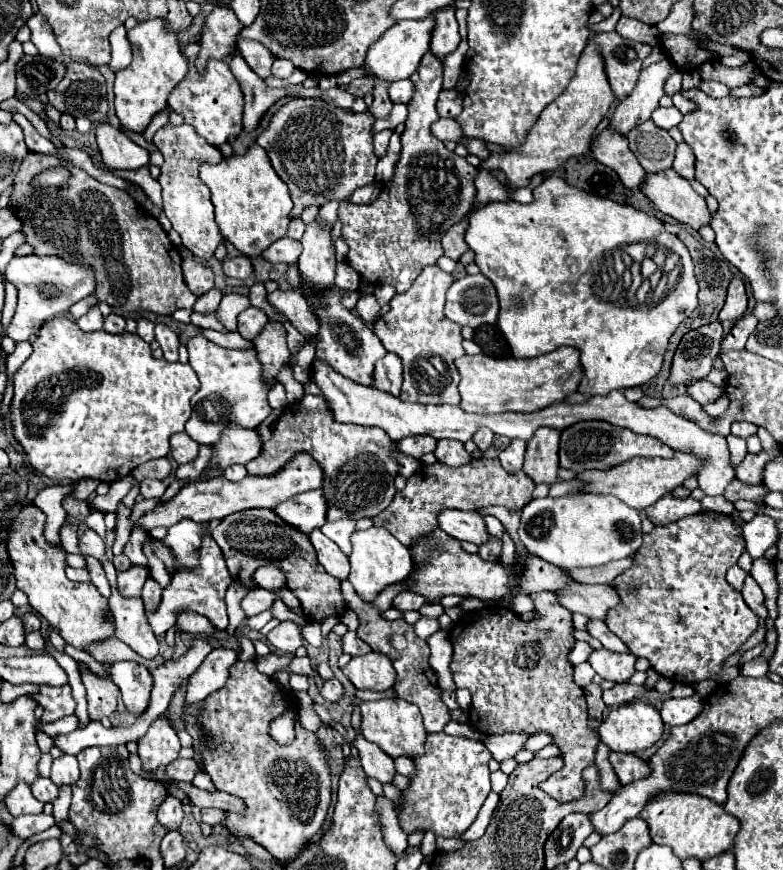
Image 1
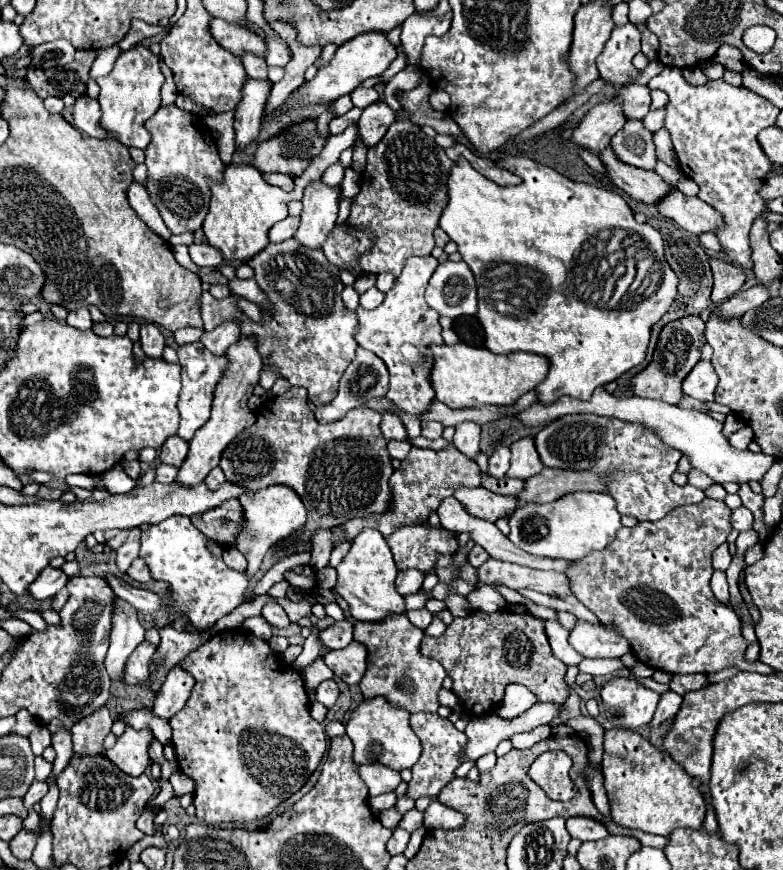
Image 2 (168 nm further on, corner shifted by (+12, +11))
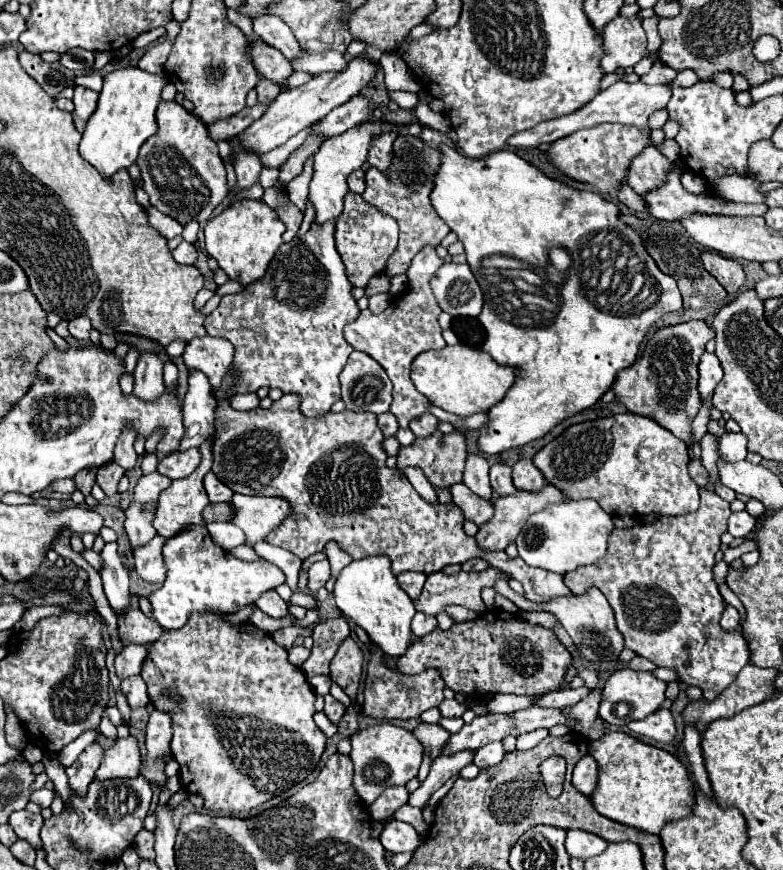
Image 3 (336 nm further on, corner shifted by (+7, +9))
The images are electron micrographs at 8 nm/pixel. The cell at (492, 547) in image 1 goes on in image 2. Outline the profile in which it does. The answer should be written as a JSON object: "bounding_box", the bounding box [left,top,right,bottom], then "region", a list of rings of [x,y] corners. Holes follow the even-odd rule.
{"bounding_box":[468,544,488,568],"region":[[[476,544],[476,546],[468,552],[468,560],[470,560],[470,564],[472,564],[472,566],[476,566],[476,568],[478,568],[480,564],[484,564],[484,562],[488,560],[488,552]]]}

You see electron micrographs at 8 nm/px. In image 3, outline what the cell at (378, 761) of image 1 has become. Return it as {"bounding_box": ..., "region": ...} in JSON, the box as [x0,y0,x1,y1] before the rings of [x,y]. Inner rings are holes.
{"bounding_box":[367,786,409,820],"region":[[[399,786],[399,788],[387,788],[371,806],[367,806],[371,820],[389,820],[393,818],[393,814],[407,804],[409,792],[407,788]]]}

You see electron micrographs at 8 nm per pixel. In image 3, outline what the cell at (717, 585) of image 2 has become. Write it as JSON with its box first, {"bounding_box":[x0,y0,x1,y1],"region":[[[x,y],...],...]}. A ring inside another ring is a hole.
{"bounding_box":[721,606,739,630],"region":[[[727,606],[721,618],[721,628],[723,630],[735,630],[739,626],[739,612],[733,606]]]}

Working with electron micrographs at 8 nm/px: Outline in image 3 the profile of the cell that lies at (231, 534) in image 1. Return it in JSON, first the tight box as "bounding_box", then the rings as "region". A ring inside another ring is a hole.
{"bounding_box":[203,504,233,522],"region":[[[209,504],[203,512],[205,522],[229,522],[233,516],[231,504]]]}

